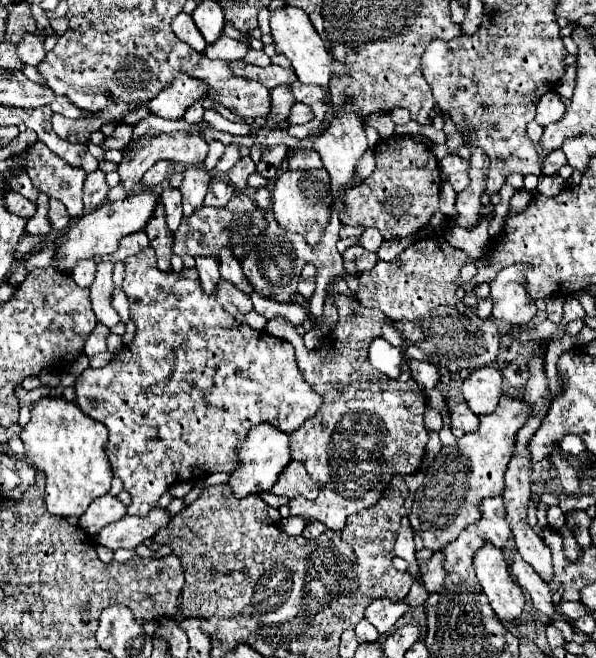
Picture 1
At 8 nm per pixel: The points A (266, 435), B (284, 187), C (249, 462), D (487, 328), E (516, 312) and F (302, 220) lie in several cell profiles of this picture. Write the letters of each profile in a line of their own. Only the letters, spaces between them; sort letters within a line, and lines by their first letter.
A C
B F
D
E

